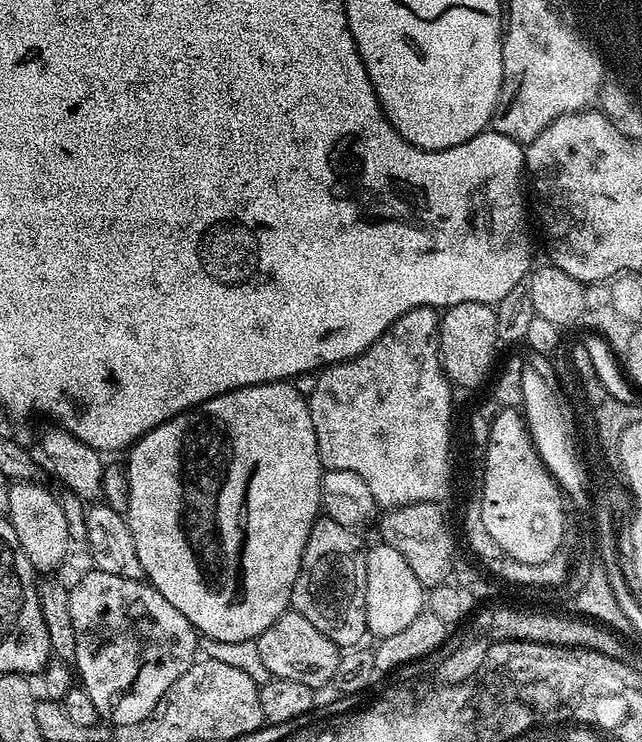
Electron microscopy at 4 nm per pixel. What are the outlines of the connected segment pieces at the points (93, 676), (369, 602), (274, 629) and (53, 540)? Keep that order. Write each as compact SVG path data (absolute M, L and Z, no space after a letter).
M91 571L69 591L77 640L74 668L79 683L94 701L100 720L109 725L131 726L151 714L166 690L197 659L198 633L151 584Z
M383 542L367 549L366 558L366 626L369 633L377 641L390 638L390 634L399 634L406 630L418 614L426 608L426 589L418 582L418 574L402 558L402 554L394 546Z
M287 611L277 618L269 628L256 640L258 651L262 656L266 669L272 678L277 680L289 680L290 682L302 682L302 686L319 690L320 687L331 685L334 678L334 670L338 670L342 652L336 647L322 630L310 626L302 614Z
M16 482L11 485L9 490L9 510L6 513L6 519L12 525L14 534L18 534L18 542L22 546L22 554L26 554L26 558L30 562L30 566L37 572L48 572L44 574L52 574L52 571L63 562L68 556L68 542L70 543L70 535L68 531L67 518L69 513L64 510L63 506L56 501L54 493L46 488L42 488L41 483Z

